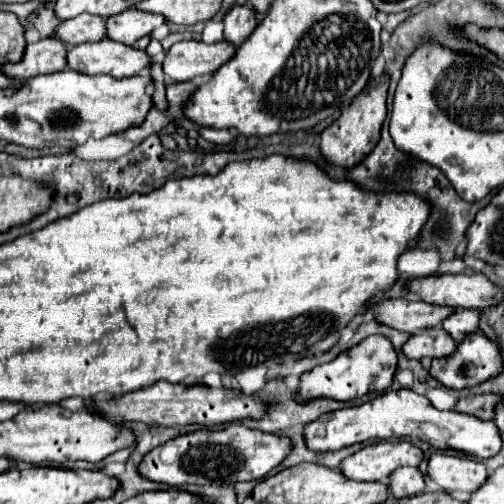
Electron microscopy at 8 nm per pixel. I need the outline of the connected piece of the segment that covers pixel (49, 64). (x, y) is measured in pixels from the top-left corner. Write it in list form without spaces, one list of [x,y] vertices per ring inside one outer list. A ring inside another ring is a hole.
[[[49,36],[35,44],[27,44],[21,62],[3,66],[3,70],[15,80],[27,80],[39,74],[61,72],[65,68],[67,68],[67,46],[57,36]]]

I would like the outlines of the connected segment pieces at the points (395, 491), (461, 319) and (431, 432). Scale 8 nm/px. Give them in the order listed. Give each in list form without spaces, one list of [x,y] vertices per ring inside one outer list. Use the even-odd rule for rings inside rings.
[[[399,468],[391,474],[389,490],[395,498],[405,498],[405,496],[415,496],[425,492],[425,474],[419,468]]]
[[[455,310],[453,316],[443,320],[441,324],[453,338],[455,342],[465,340],[469,334],[479,332],[479,312],[477,310]]]
[[[401,388],[397,392],[389,390],[361,406],[347,406],[323,414],[305,428],[307,446],[317,452],[339,450],[343,446],[375,438],[419,438],[423,442],[433,444],[435,448],[455,448],[477,458],[491,458],[503,446],[501,432],[495,422],[483,422],[475,416],[459,414],[455,410],[437,410],[425,396],[419,396],[409,388]]]

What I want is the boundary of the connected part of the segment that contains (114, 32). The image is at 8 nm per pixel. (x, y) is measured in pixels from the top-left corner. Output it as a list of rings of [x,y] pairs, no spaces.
[[[131,8],[127,12],[121,12],[119,16],[107,18],[107,36],[121,44],[133,44],[143,36],[149,36],[155,28],[165,24],[167,20],[159,14],[141,12],[137,8]]]

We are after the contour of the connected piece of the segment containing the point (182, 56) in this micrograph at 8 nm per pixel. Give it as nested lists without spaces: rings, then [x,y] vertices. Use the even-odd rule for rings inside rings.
[[[183,40],[169,48],[163,60],[163,72],[171,82],[187,82],[199,76],[215,74],[235,56],[237,48],[227,40],[205,44],[201,40]]]

